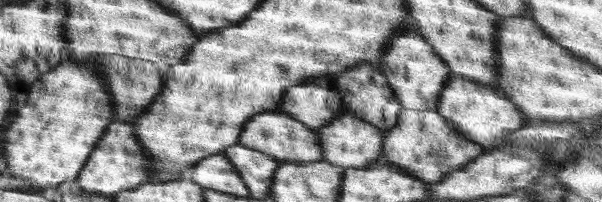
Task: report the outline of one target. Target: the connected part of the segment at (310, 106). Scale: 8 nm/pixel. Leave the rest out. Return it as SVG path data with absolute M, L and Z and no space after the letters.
M311 81L285 90L278 110L316 130L331 124L341 115L343 98L332 87L323 87Z

